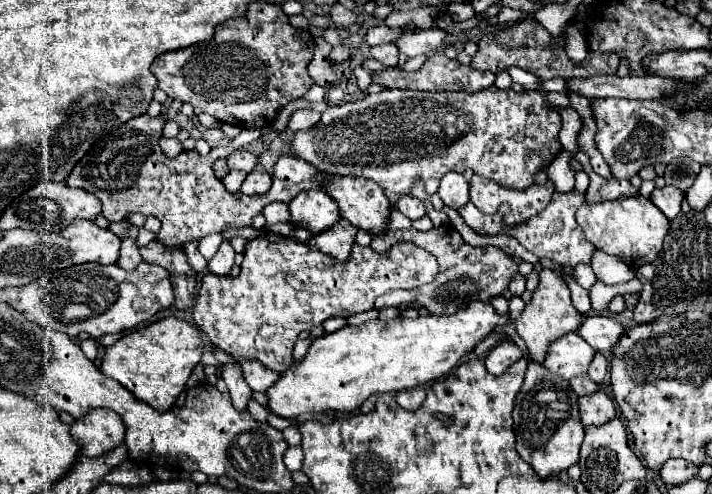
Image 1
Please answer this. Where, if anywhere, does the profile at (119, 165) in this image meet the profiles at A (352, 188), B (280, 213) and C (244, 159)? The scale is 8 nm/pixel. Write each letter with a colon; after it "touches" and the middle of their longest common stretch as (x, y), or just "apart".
A: touches (322, 182)
B: touches (272, 202)
C: touches (234, 151)

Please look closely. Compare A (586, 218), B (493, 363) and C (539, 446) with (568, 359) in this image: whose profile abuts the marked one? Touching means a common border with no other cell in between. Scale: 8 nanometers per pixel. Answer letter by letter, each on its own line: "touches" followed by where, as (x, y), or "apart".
A: apart
B: apart
C: touches (554, 373)

